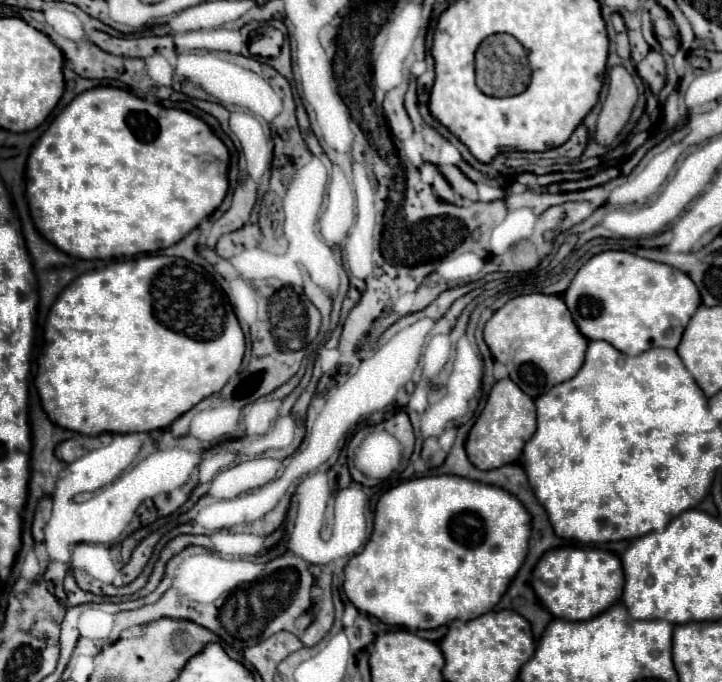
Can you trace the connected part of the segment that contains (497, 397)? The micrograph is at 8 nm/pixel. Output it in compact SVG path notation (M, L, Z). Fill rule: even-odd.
M502 378L492 386L486 406L468 434L468 440L466 440L468 458L480 470L492 470L504 464L518 462L522 454L522 446L530 440L534 430L536 430L534 400L524 392L520 392L520 388L512 384L510 378Z

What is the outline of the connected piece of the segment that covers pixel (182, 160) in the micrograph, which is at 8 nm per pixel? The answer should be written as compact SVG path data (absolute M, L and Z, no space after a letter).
M98 86L78 94L50 124L50 128L42 134L38 144L32 148L26 164L26 200L30 208L30 216L38 228L38 232L62 252L68 252L74 258L82 260L106 260L106 258L128 258L134 254L144 252L158 252L176 242L180 242L188 232L192 232L200 220L210 216L224 200L228 192L228 150L224 142L214 136L214 132L196 116L176 110L176 108L162 108L156 102L142 100L126 90Z

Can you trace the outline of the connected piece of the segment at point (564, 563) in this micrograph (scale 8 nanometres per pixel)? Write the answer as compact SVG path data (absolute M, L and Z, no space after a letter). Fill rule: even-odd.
M554 548L548 550L536 564L532 578L534 592L544 602L550 614L562 620L590 620L616 604L622 596L624 574L620 558L600 548ZM568 578L566 590L554 590L558 580Z

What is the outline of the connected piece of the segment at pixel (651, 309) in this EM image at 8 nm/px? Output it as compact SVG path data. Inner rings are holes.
M610 250L610 252L600 252L592 256L576 272L574 280L570 282L562 298L584 338L604 340L628 356L638 356L652 348L676 348L680 344L682 332L690 316L700 306L700 294L696 286L682 270L676 270L646 258L638 258L624 250Z

